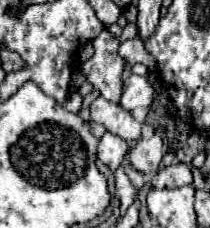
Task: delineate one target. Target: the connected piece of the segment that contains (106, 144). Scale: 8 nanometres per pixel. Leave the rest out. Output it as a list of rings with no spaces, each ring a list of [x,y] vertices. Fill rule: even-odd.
[[[104,133],[104,137],[100,139],[100,145],[98,145],[98,159],[108,167],[108,169],[116,169],[124,155],[128,151],[128,145],[124,139],[112,135],[112,133]]]

